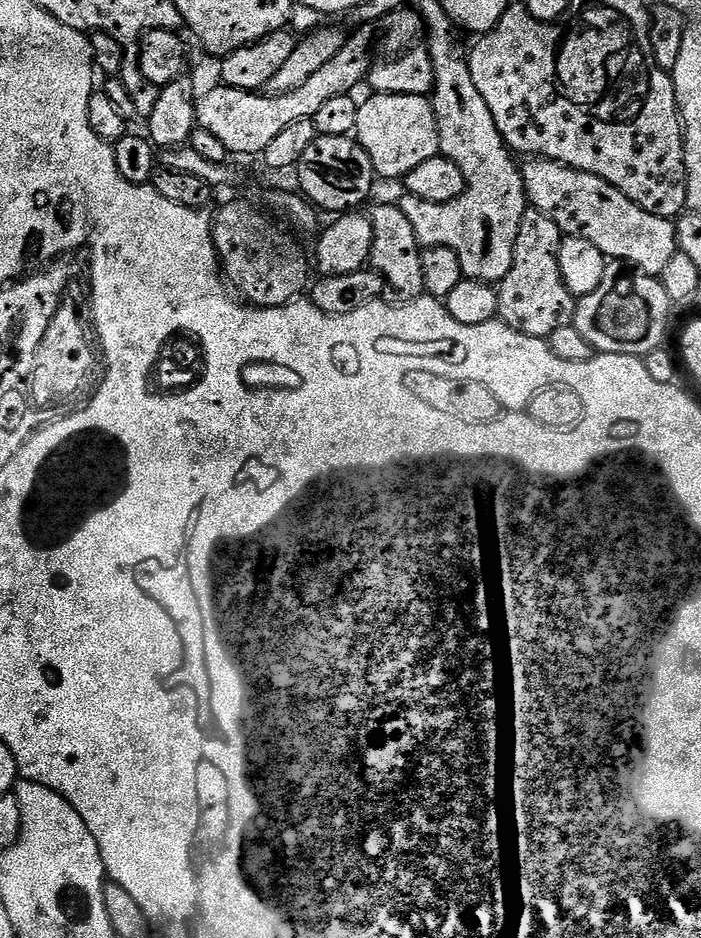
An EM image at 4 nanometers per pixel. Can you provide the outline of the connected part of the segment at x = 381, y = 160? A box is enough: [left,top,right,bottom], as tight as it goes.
[354,92,441,181]

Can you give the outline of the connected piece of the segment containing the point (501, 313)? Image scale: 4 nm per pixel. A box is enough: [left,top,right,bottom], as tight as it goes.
[498,207,577,338]

